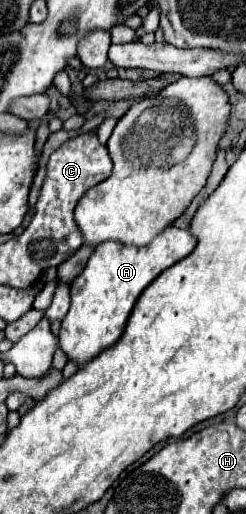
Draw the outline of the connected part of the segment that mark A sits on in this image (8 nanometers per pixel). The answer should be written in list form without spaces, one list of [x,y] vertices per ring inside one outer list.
[[[176,226],[166,228],[146,246],[120,246],[120,242],[100,244],[90,256],[86,268],[80,272],[80,276],[76,276],[74,284],[70,284],[72,304],[58,334],[60,348],[68,360],[84,366],[84,362],[90,362],[104,348],[112,346],[122,336],[126,320],[142,290],[166,268],[186,258],[194,246],[196,238],[188,230],[180,230]]]

